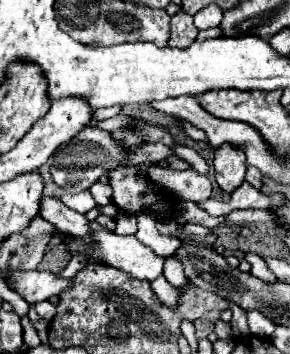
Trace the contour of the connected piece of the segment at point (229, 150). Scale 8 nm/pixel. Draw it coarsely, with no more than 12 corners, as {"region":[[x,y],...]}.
{"region":[[232,144],[214,148],[214,176],[224,192],[246,174],[246,156]]}

